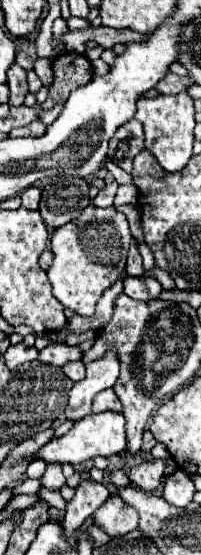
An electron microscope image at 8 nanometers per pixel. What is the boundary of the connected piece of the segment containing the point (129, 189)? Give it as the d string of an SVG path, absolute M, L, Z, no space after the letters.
M119 186L117 194L115 194L115 206L129 204L135 200L135 196L137 196L137 190L133 186Z

